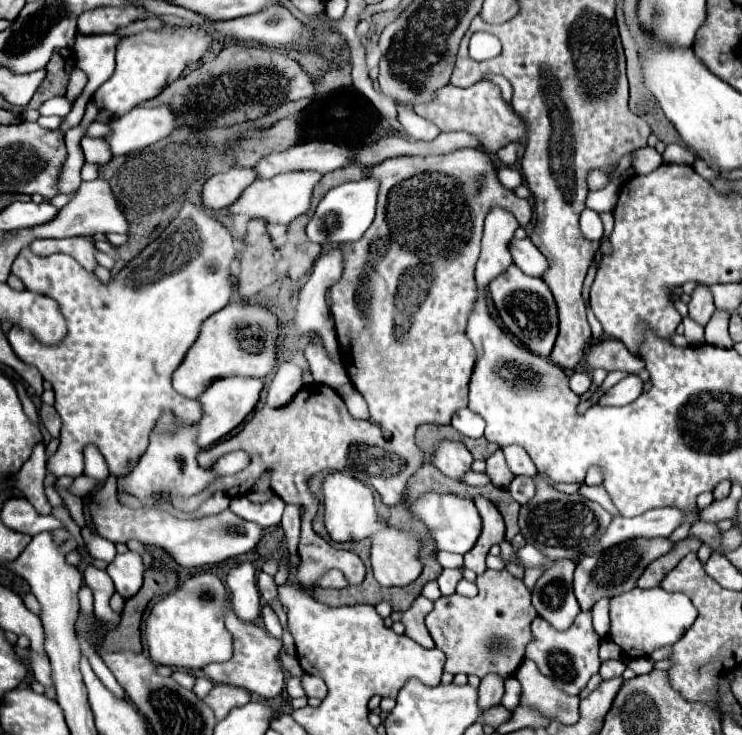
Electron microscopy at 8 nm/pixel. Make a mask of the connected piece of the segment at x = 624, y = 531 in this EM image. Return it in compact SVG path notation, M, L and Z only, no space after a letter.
M656 508L636 518L616 516L612 518L612 524L608 526L600 542L596 542L596 550L606 550L632 538L668 538L680 524L694 524L698 520L698 514L700 510L680 512L678 508Z

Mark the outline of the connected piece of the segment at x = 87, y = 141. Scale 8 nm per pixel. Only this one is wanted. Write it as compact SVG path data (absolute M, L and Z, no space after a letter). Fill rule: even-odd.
M84 136L80 144L86 150L86 162L96 162L96 164L102 166L102 164L106 164L112 158L110 146L108 146L108 142L104 138Z

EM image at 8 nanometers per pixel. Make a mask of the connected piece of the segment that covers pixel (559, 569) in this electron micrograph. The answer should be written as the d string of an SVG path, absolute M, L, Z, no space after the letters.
M558 560L552 570L546 570L532 592L536 612L554 628L568 630L580 612L572 592L572 574L576 564L572 560Z

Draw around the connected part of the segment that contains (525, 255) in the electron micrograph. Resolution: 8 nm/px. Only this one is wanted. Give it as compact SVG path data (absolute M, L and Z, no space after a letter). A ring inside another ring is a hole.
M512 240L512 258L514 264L528 276L542 276L548 270L548 260L546 256L528 240Z

